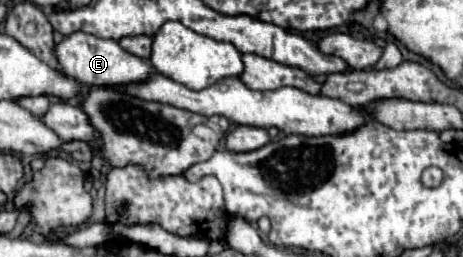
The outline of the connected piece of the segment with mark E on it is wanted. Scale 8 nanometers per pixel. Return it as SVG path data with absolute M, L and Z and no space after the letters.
M76 31L74 35L64 37L54 47L54 55L60 63L60 69L68 77L78 79L80 83L86 83L86 85L126 85L132 81L144 81L146 77L154 73L154 67L148 61L124 51L116 41L100 39L96 35L82 33L82 31Z

